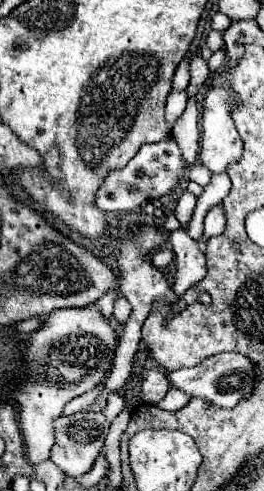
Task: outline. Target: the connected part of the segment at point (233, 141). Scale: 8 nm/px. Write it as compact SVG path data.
M225 86L211 88L209 94L205 94L203 100L203 140L201 140L201 164L205 164L213 174L225 172L229 164L237 162L243 152L243 142L239 138L239 132L235 130L231 110L237 106L237 98L233 98L233 90L225 90Z

